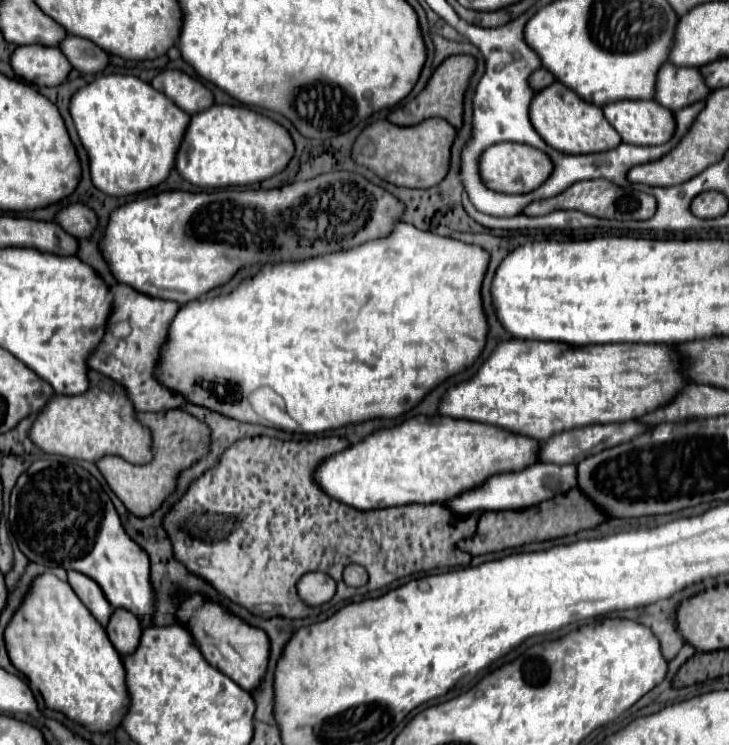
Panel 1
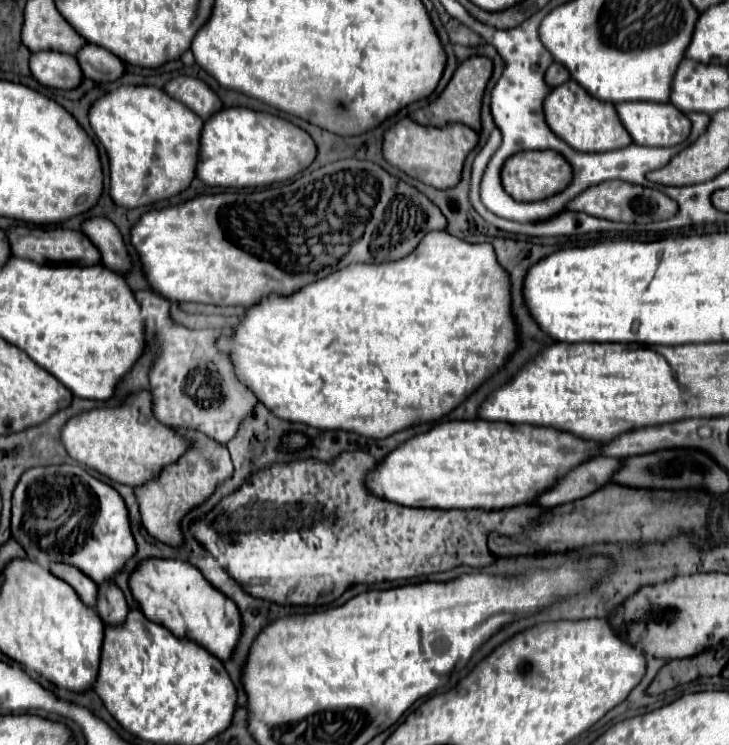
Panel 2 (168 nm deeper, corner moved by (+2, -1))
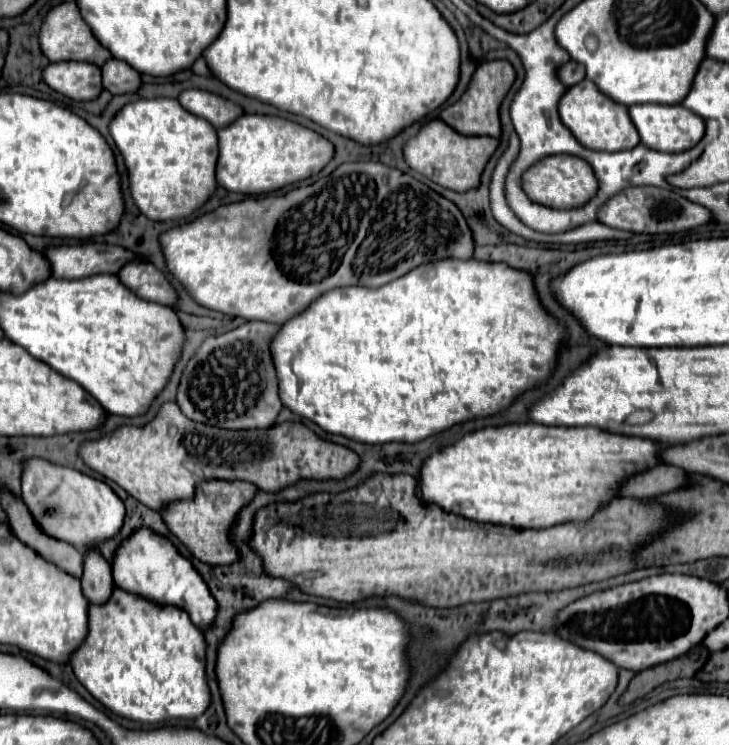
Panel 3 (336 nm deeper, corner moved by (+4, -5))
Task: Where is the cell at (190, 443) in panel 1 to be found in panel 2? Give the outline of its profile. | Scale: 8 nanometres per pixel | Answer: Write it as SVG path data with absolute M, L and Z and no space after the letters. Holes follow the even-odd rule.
M176 429L178 433L186 435L188 439L192 439L192 449L176 463L176 465L168 465L162 475L156 477L156 481L150 481L142 487L136 489L138 501L140 501L140 513L142 513L142 523L146 527L146 531L160 539L166 545L172 547L180 547L184 545L184 535L180 531L180 523L184 519L184 515L188 511L192 511L194 507L202 505L204 501L208 501L208 497L216 491L216 487L230 479L234 473L234 465L230 461L230 453L226 449L226 445L220 445L218 441L204 437L204 433L196 433L196 431L188 431L188 429Z

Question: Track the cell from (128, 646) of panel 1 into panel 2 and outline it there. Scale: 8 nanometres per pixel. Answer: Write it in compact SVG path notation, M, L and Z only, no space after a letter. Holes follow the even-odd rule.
M102 581L98 585L98 597L96 597L96 611L100 619L106 625L118 625L128 615L128 603L124 599L122 589L114 581Z

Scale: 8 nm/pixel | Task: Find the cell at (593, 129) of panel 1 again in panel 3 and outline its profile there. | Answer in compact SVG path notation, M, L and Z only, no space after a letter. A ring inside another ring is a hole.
M588 79L566 89L562 99L558 101L558 113L560 113L562 123L570 129L572 135L576 135L578 143L584 145L586 149L624 151L624 149L632 149L640 143L638 133L634 131L634 125L630 123L628 107L614 103L612 99L602 95L598 91L598 87L594 83L590 83Z

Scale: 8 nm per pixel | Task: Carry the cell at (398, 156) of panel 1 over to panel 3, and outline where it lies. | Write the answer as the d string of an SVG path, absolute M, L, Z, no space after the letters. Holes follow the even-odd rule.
M434 119L430 123L424 123L420 131L406 141L402 153L408 167L418 171L420 175L432 179L434 183L446 189L468 191L478 187L480 173L496 147L498 147L498 139L494 137L466 137L450 129L444 121Z

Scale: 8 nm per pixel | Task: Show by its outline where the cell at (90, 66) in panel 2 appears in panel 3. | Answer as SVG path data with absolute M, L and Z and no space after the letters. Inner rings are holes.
M108 59L102 65L102 85L112 95L134 93L140 85L140 75L128 63L122 63L118 59Z

